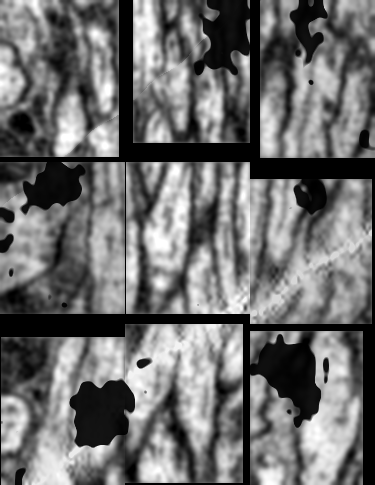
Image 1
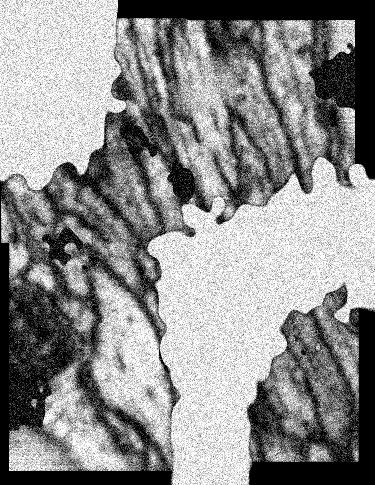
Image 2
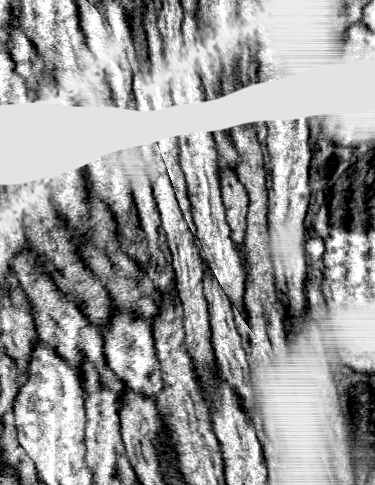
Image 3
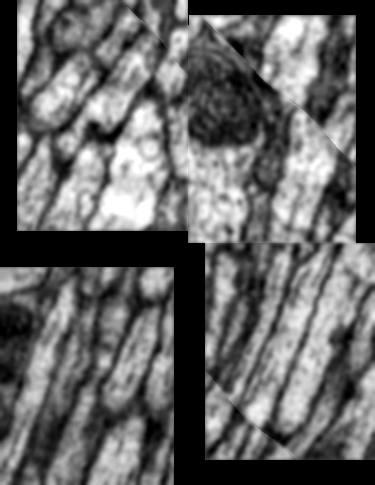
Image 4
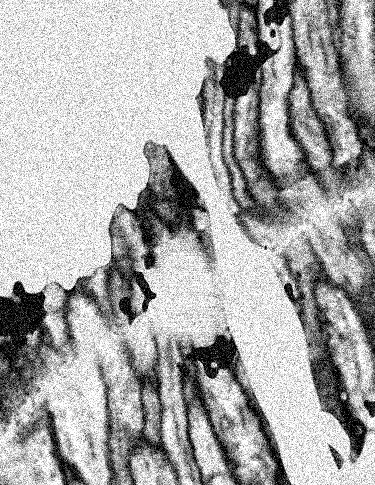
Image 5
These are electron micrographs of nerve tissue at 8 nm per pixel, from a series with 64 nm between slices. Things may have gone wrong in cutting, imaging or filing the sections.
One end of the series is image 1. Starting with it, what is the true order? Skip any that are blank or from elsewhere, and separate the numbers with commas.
1, 4, 3, 2, 5

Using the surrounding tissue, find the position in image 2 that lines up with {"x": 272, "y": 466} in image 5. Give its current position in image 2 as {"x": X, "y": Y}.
{"x": 304, "y": 378}

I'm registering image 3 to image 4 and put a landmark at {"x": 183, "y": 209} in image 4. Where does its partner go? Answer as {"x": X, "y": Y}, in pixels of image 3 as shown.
{"x": 2, "y": 460}

